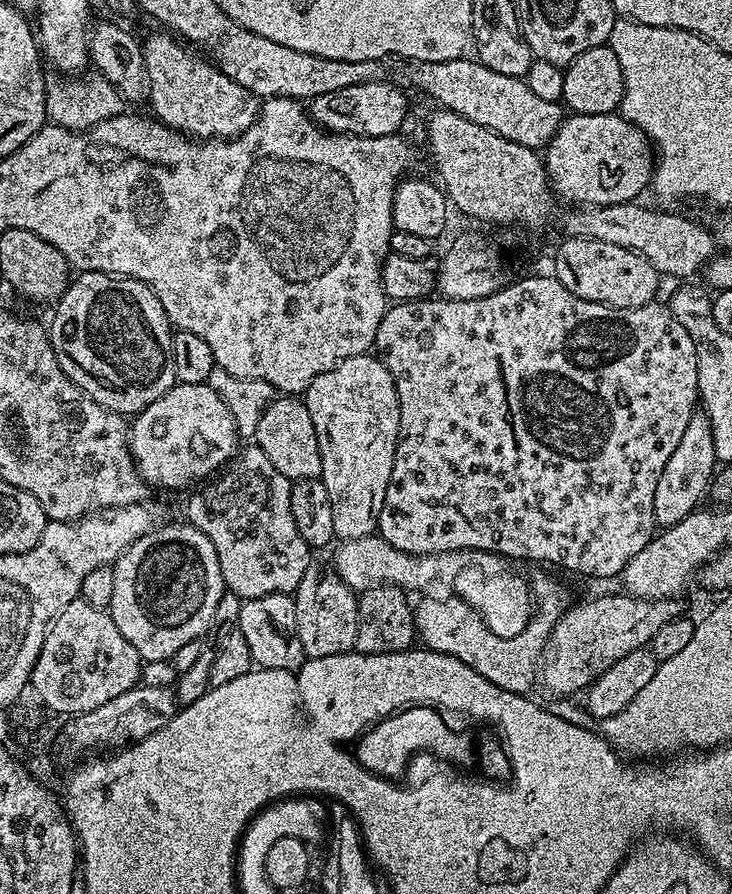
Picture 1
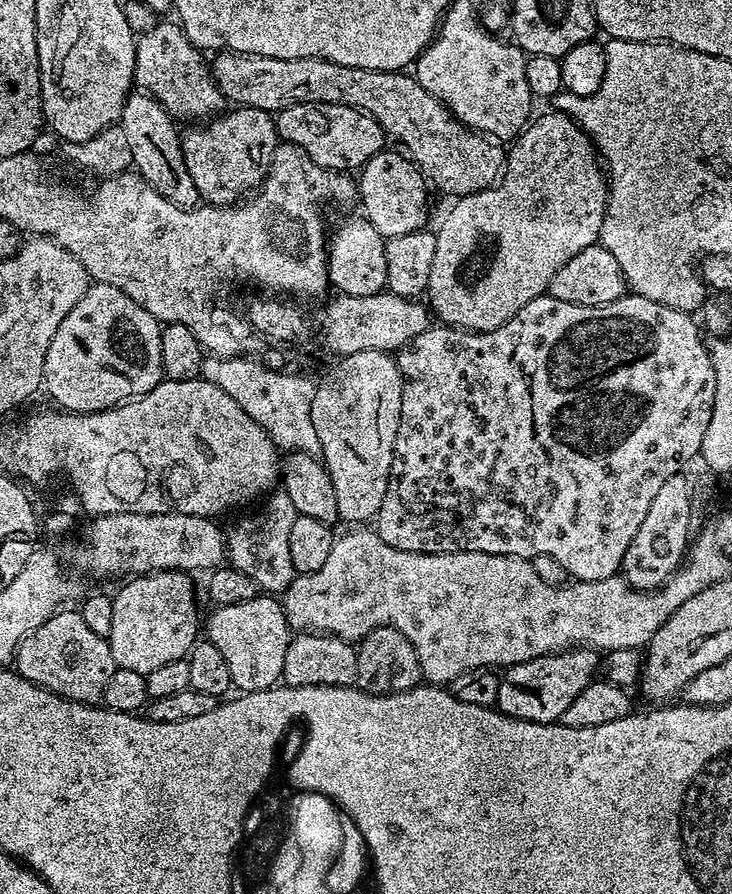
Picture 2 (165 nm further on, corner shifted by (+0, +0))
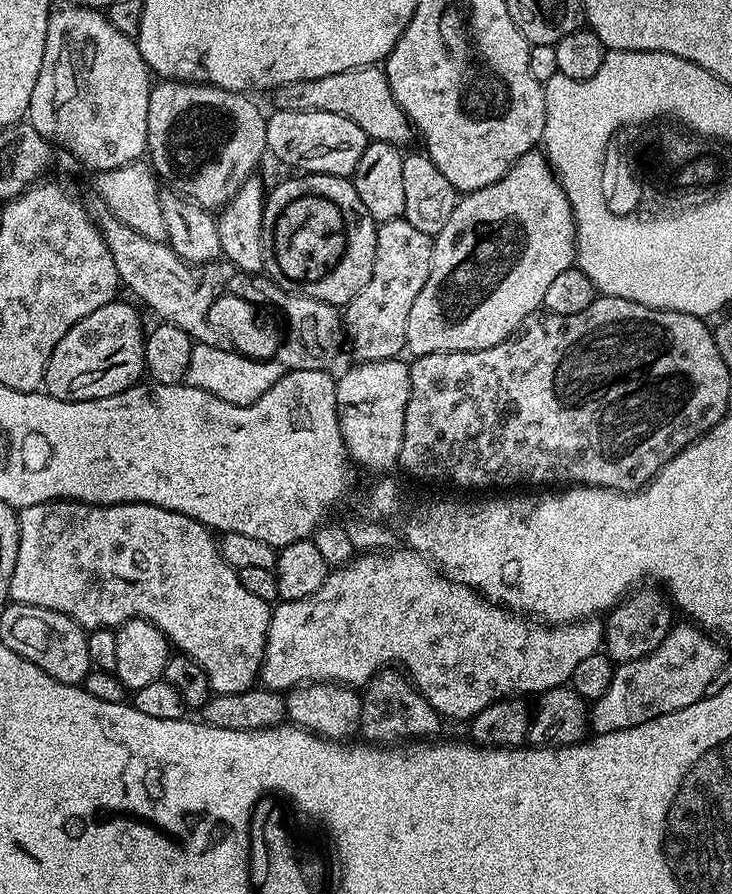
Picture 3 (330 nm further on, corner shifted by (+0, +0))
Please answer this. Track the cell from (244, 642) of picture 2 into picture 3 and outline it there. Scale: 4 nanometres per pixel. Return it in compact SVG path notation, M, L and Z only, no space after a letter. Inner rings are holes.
M53 500L47 504L35 504L29 508L21 508L18 512L20 529L18 530L18 558L14 562L14 570L10 578L8 595L15 603L29 604L35 608L54 610L58 614L66 614L74 622L78 622L85 630L98 628L117 629L128 620L137 618L148 620L168 639L169 645L177 653L194 658L202 670L206 670L206 678L210 682L213 693L238 694L253 687L257 683L260 667L264 664L264 651L268 627L272 617L269 601L250 594L246 586L242 586L237 569L231 568L222 558L217 537L211 528L200 524L186 514L178 514L153 504L84 504L81 500Z

